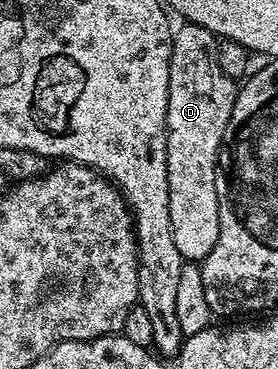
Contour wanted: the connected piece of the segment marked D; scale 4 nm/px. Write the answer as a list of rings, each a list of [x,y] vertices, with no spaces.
[[[182,23],[173,33],[173,53],[169,63],[169,97],[167,98],[167,186],[169,187],[169,213],[171,214],[171,234],[175,234],[175,246],[179,254],[187,262],[200,262],[215,250],[215,242],[219,242],[219,198],[217,197],[217,159],[221,153],[221,143],[227,130],[227,122],[231,118],[231,110],[235,106],[238,85],[220,69],[217,61],[218,37],[211,30],[198,24]]]

